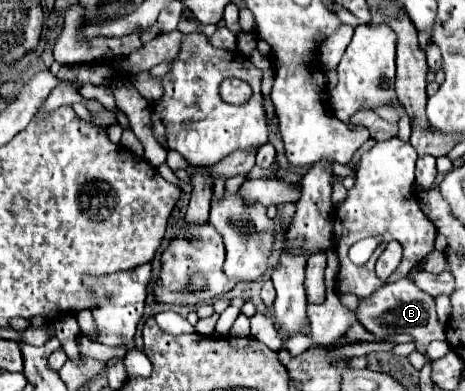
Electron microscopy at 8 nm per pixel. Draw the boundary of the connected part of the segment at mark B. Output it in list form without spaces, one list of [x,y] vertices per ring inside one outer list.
[[[400,278],[398,282],[386,282],[372,298],[360,298],[356,308],[360,324],[378,338],[392,334],[412,334],[416,338],[418,350],[426,356],[426,348],[432,340],[446,340],[444,326],[436,318],[436,306],[432,296],[424,294],[410,278]]]

